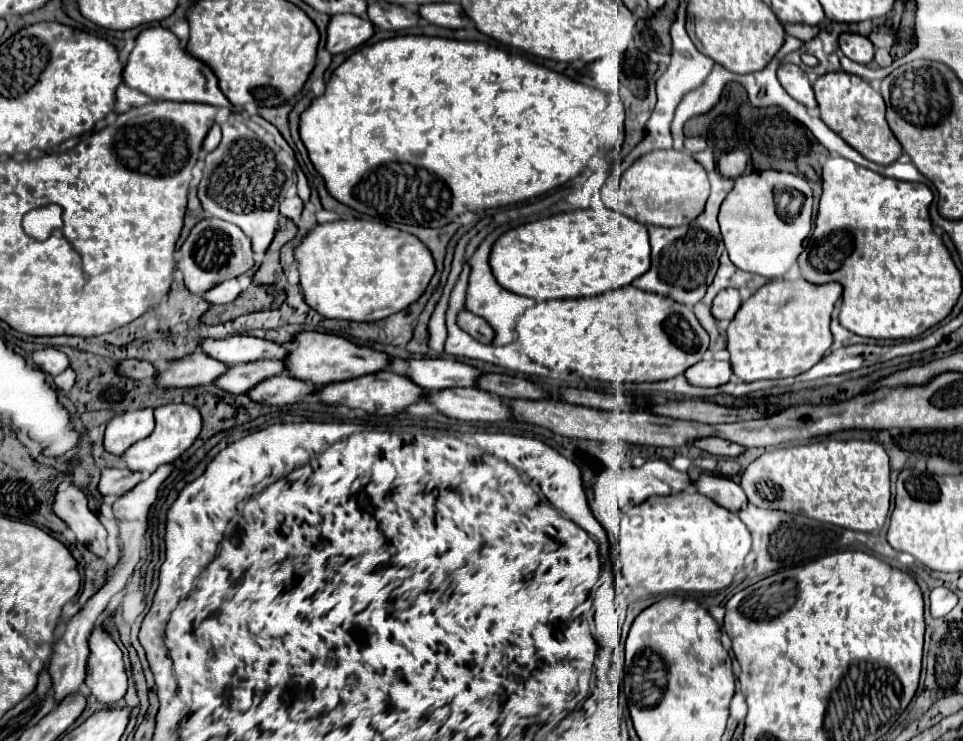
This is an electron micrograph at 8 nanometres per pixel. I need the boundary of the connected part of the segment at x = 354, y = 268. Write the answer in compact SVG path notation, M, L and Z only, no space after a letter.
M335 220L317 224L307 232L299 246L295 246L297 270L301 276L301 290L305 302L325 318L373 322L403 310L413 304L427 288L435 274L435 262L429 248L419 238L397 228L369 222L369 220Z

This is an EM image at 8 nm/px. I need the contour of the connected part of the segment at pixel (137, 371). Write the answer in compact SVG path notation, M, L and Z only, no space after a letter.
M125 360L119 364L119 372L133 380L153 380L157 376L157 368L151 362L133 362Z

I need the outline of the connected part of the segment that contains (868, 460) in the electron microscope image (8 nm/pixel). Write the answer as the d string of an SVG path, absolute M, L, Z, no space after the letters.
M821 440L765 452L741 476L749 502L761 508L805 514L857 532L883 528L891 502L891 466L885 448L869 440Z

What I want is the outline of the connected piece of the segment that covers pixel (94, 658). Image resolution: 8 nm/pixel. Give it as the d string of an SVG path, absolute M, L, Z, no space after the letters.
M95 628L89 638L89 666L85 684L101 704L115 704L127 692L127 674L123 666L123 652L101 628Z

